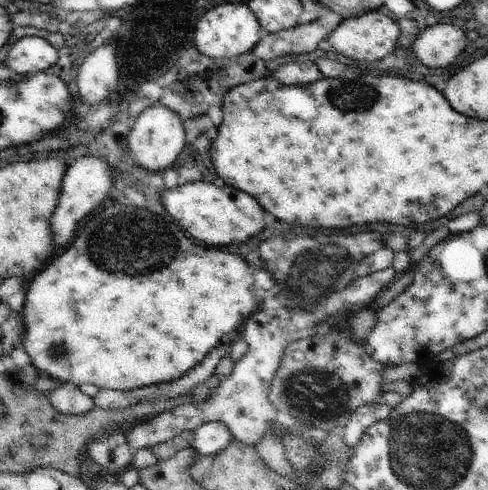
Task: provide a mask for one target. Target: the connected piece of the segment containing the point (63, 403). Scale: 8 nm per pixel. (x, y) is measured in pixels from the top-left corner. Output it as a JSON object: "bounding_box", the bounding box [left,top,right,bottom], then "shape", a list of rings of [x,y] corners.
{"bounding_box":[46,382,95,416],"shape":[[[64,382],[60,387],[46,394],[56,412],[74,416],[88,415],[95,405],[95,401],[86,395],[75,383]]]}

